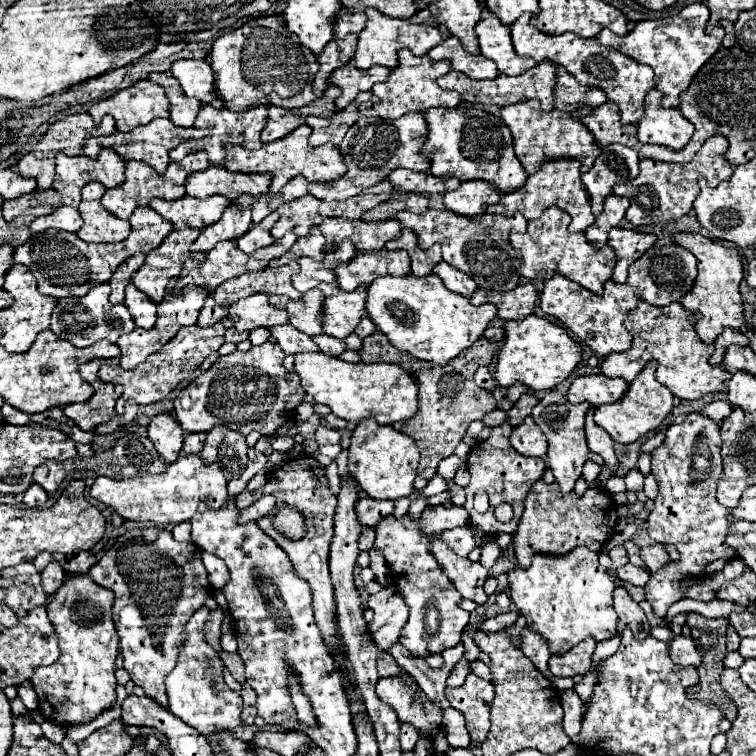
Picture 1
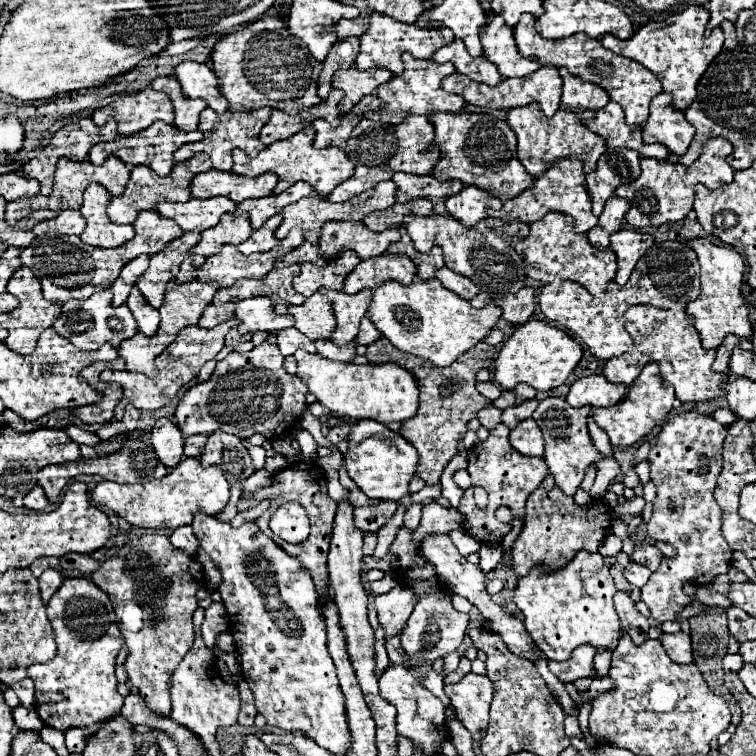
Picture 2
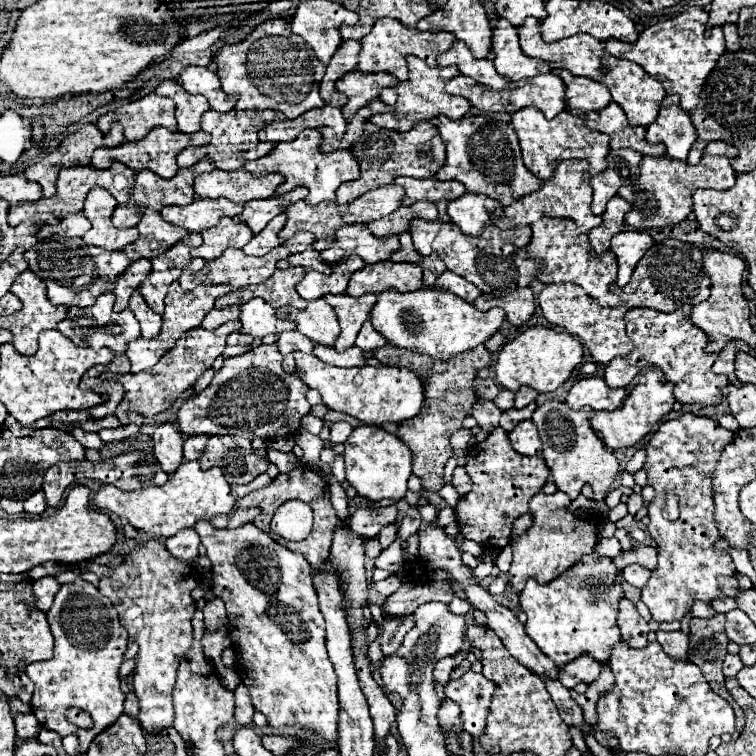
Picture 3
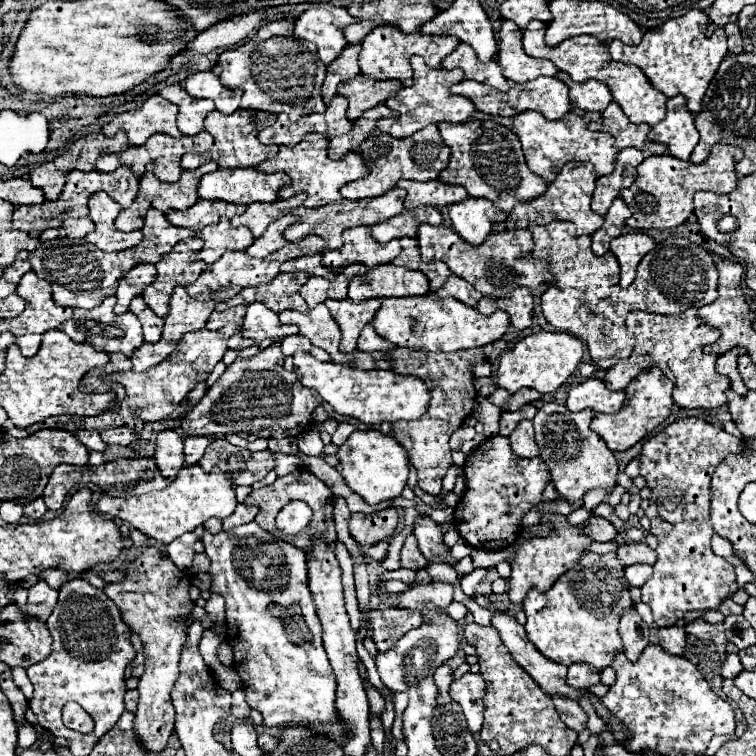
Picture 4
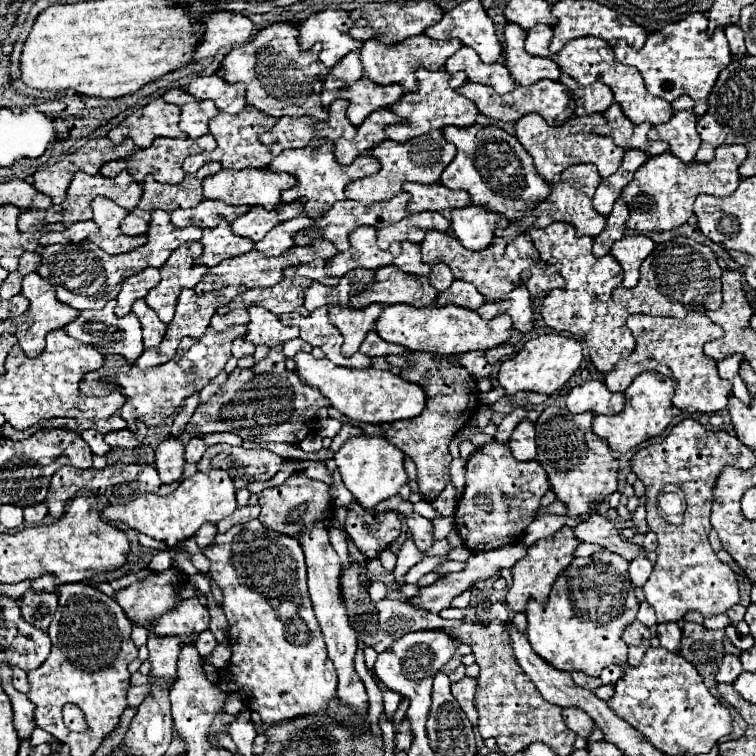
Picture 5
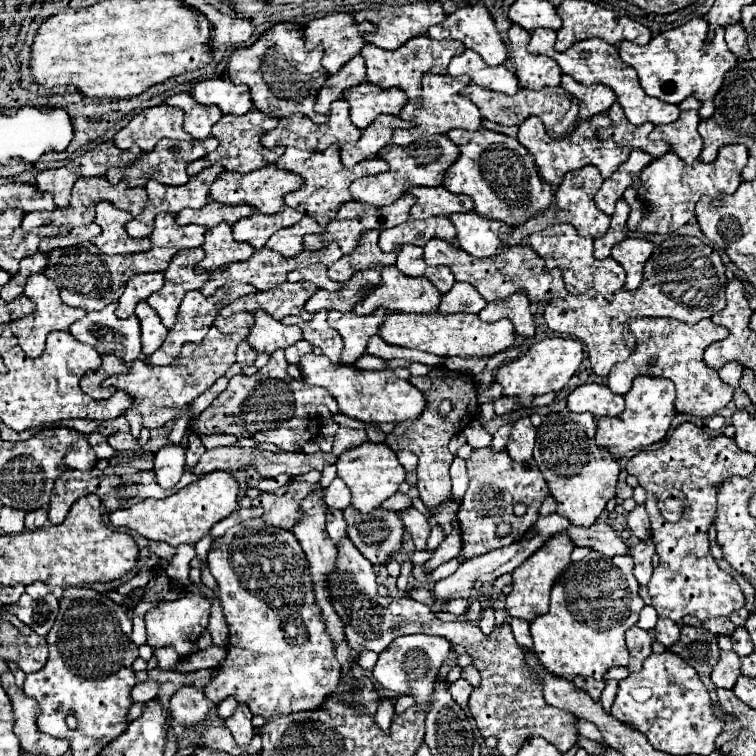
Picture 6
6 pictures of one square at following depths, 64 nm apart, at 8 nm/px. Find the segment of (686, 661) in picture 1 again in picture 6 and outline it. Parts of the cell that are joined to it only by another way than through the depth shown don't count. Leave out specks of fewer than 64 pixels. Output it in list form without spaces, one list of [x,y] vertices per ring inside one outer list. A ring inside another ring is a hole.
[[[658,620],[656,628],[654,628],[654,636],[656,636],[656,640],[658,640],[664,648],[670,648],[672,644],[678,642],[678,638],[680,638],[680,628],[678,628],[678,624],[674,624],[672,620]]]

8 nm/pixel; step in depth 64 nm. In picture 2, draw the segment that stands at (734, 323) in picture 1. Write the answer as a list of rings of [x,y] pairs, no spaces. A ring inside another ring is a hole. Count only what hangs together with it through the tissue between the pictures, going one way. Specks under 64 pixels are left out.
[[[694,238],[688,240],[688,246],[698,254],[700,262],[700,296],[692,302],[688,302],[686,312],[694,316],[694,326],[700,332],[702,346],[704,348],[716,348],[716,360],[712,368],[716,372],[728,372],[728,356],[732,354],[732,348],[750,348],[750,336],[752,326],[748,322],[748,308],[740,294],[740,284],[744,276],[744,260],[742,256],[728,246],[716,246],[706,238]],[[732,332],[732,334],[728,334]],[[728,334],[728,336],[726,336]],[[726,336],[726,338],[724,338]],[[742,336],[742,338],[740,338]],[[722,340],[722,344],[720,344]]]

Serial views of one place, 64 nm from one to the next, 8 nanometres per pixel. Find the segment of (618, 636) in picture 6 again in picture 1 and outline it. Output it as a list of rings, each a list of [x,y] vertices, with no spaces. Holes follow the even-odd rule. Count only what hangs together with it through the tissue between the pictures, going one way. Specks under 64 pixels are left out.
[[[576,546],[562,556],[536,552],[530,568],[520,568],[516,564],[506,576],[512,602],[518,612],[526,616],[528,626],[548,640],[552,654],[564,654],[590,636],[600,642],[616,634],[618,616],[612,608],[612,592],[616,584],[598,564],[598,554],[586,546]]]

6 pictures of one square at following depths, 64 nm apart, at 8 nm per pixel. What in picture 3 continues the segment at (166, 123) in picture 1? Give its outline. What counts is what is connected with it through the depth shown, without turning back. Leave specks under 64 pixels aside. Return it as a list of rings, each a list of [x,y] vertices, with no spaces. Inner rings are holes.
[[[156,126],[142,140],[124,142],[124,144],[114,146],[114,148],[96,148],[96,152],[92,156],[92,166],[108,168],[112,164],[112,160],[118,160],[118,162],[124,162],[128,168],[132,168],[136,172],[148,168],[148,170],[156,172],[160,178],[172,178],[176,174],[176,170],[178,170],[178,164],[176,164],[178,152],[184,150],[186,146],[202,146],[202,144],[208,144],[208,142],[210,142],[210,136],[206,132],[184,134],[184,132],[170,132],[168,128]]]

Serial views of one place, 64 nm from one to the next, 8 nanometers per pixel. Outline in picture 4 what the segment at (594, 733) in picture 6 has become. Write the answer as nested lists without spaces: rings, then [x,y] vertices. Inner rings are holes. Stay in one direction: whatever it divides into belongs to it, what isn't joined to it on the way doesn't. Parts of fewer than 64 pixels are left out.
[[[552,694],[552,702],[562,718],[562,722],[576,730],[576,732],[582,732],[586,728],[586,712],[580,708],[580,704],[572,698],[566,698],[562,694]]]

